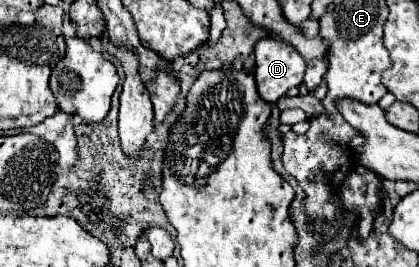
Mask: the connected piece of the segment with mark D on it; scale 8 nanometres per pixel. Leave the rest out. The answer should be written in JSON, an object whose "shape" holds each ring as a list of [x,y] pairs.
{"shape":[[[266,37],[254,47],[256,55],[256,85],[264,101],[276,103],[290,87],[302,83],[306,61],[286,41]]]}

